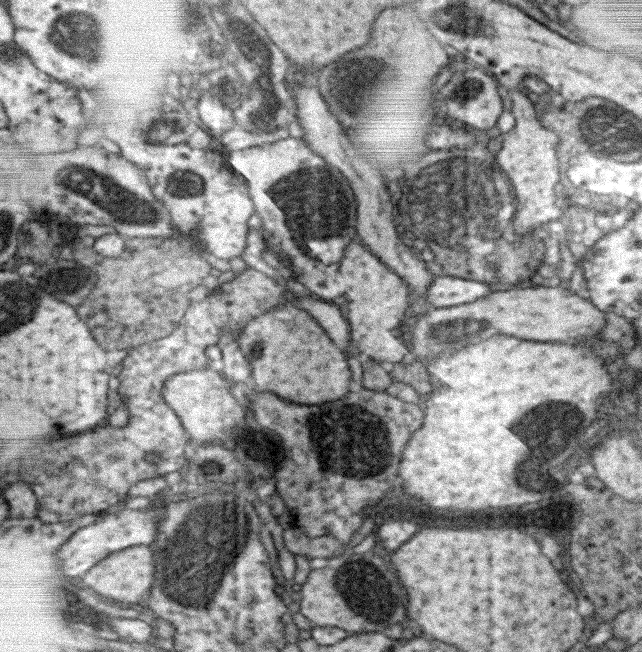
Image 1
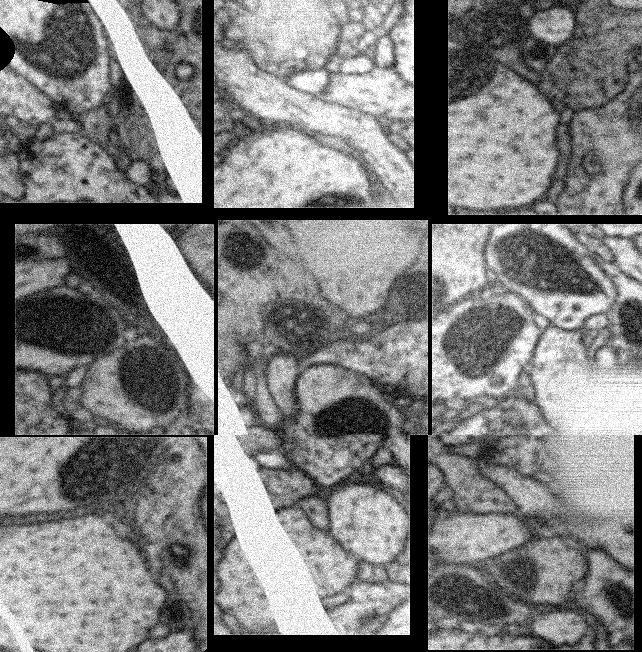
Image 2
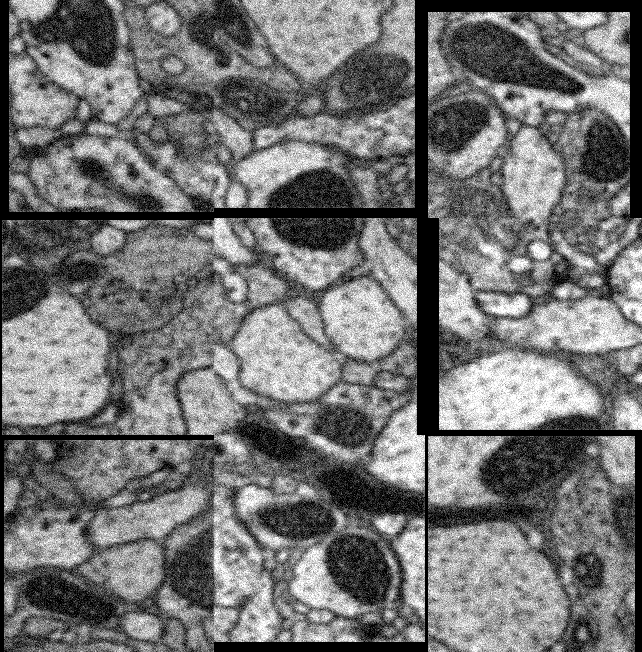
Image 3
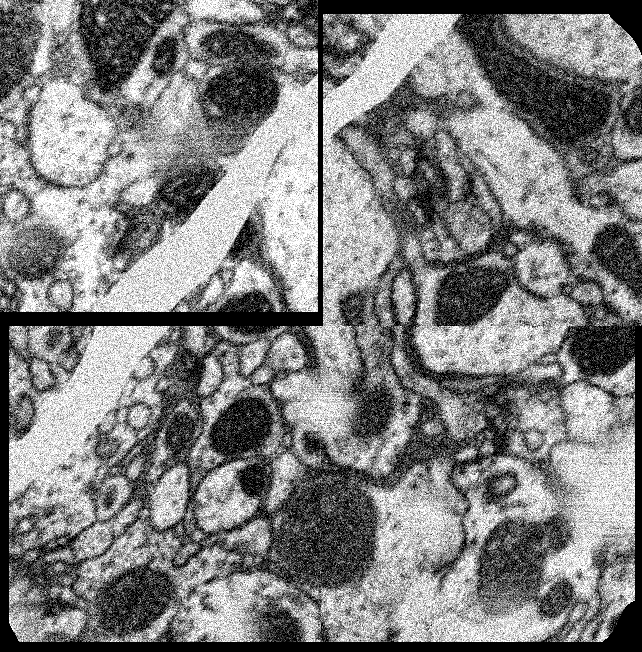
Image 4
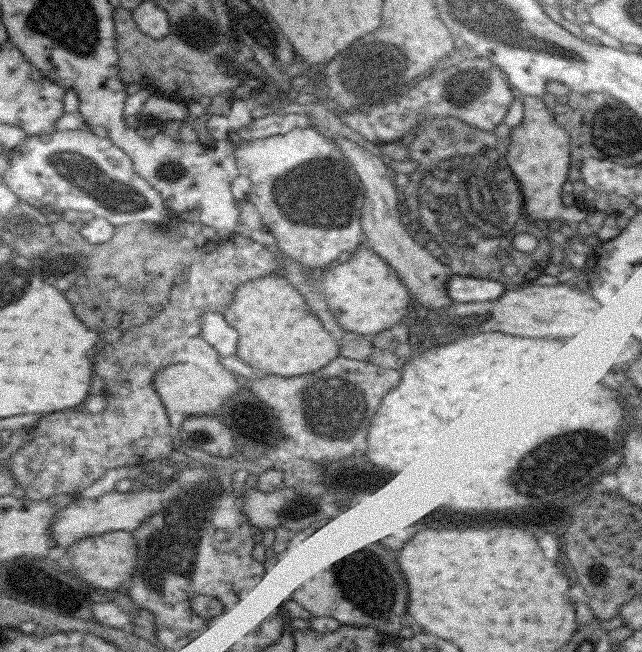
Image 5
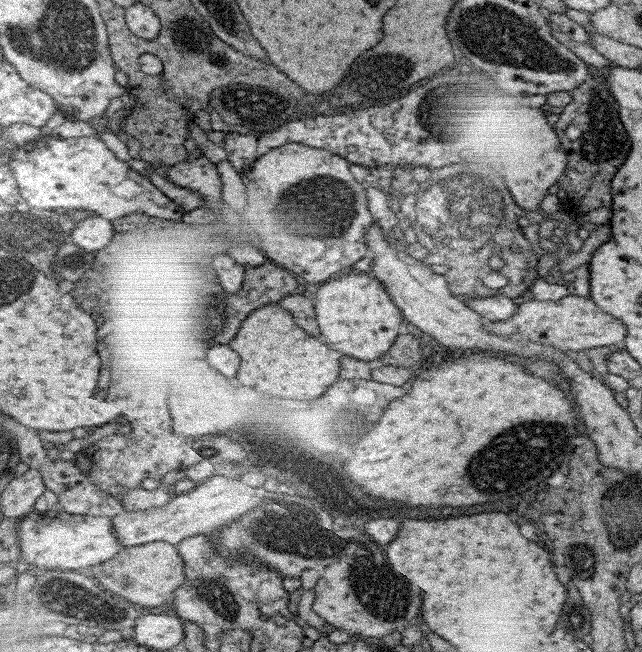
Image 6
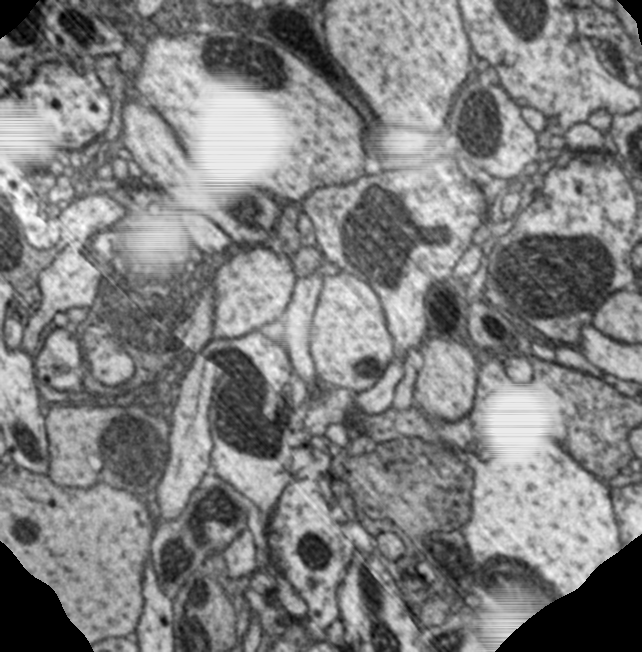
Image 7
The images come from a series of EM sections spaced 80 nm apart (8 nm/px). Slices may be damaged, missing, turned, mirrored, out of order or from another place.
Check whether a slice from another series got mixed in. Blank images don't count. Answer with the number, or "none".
4

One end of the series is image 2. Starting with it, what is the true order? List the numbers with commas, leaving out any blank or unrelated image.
2, 6, 3, 5, 1, 7

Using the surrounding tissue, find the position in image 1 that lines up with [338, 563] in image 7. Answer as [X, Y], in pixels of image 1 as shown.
[158, 192]

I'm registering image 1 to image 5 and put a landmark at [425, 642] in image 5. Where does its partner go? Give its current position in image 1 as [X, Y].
[430, 648]

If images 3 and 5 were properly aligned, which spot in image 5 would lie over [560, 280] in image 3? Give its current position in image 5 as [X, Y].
[543, 271]

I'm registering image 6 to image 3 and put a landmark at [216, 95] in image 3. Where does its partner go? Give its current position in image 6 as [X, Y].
[213, 98]

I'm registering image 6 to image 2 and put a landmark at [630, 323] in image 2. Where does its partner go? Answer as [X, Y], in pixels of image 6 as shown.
[598, 100]

